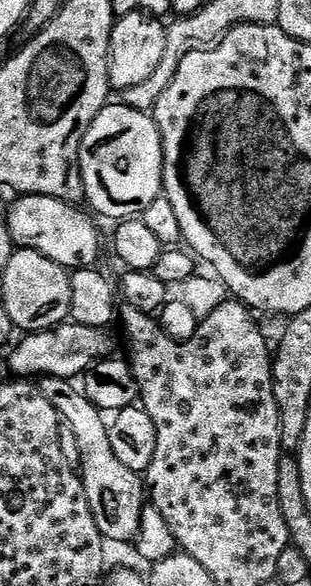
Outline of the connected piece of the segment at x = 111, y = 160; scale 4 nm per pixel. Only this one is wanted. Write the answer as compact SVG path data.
M121 103L107 104L106 108L100 111L100 115L96 115L92 127L88 127L80 143L78 170L82 172L82 182L89 208L99 218L100 216L114 217L115 222L137 218L146 210L148 203L163 196L162 140L153 116L149 112L141 113Z

